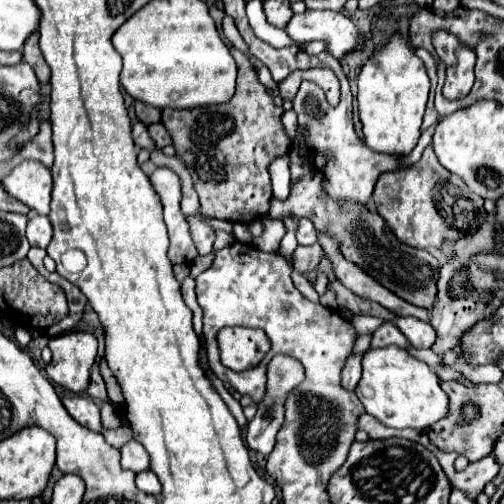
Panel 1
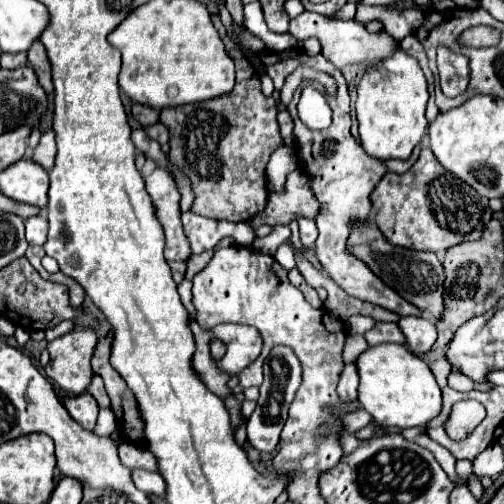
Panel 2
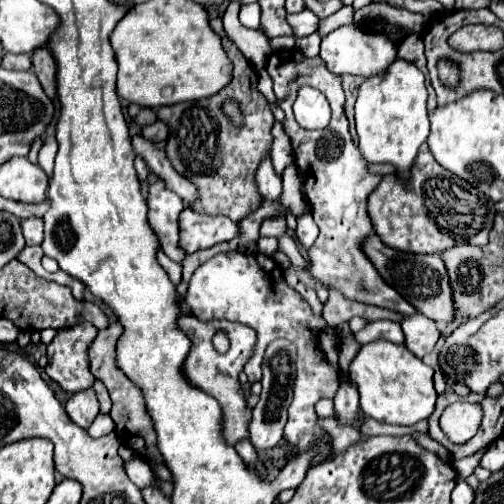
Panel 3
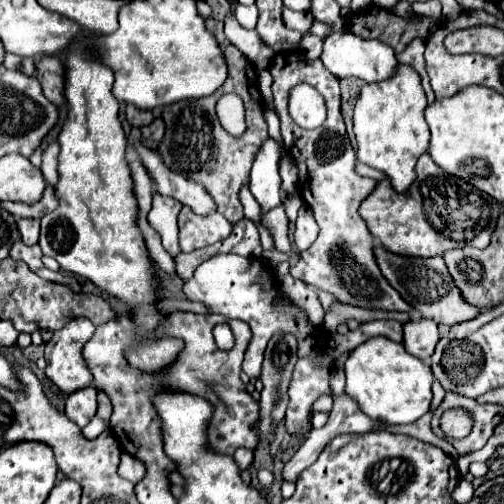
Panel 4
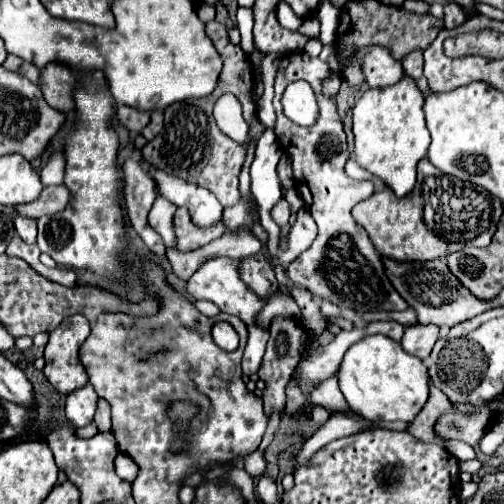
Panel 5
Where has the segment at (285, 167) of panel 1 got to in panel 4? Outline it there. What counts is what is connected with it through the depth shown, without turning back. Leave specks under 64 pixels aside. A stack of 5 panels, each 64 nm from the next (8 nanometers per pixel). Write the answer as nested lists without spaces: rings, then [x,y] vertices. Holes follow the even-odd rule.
[[[266,102],[266,110],[264,110],[264,118],[266,118],[266,124],[268,124],[268,130],[270,130],[270,136],[278,142],[278,144],[282,144],[282,140],[280,140],[280,122],[278,122],[278,116],[276,116],[276,112],[272,112],[270,110],[270,106],[268,106],[268,102]]]

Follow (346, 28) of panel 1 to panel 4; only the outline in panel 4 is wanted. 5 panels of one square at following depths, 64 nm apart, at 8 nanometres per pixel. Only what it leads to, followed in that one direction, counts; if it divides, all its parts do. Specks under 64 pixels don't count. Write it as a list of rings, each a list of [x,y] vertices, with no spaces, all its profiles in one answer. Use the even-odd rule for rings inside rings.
[[[284,6],[282,10],[282,20],[290,30],[298,30],[298,32],[308,32],[312,26],[312,14],[310,12],[294,12],[290,8]],[[340,30],[332,36],[328,36],[324,40],[324,52],[322,52],[322,62],[324,66],[336,76],[336,78],[348,78],[348,76],[356,76],[356,78],[362,78],[366,80],[368,84],[372,82],[382,82],[382,80],[388,80],[394,76],[396,72],[396,66],[398,66],[398,60],[396,60],[396,54],[394,50],[380,42],[380,40],[360,40],[360,38],[354,38],[352,34]]]

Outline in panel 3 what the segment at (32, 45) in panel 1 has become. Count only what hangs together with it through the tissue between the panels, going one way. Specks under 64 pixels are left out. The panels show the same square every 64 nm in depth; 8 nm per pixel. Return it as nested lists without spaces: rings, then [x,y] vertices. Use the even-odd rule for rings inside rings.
[[[38,48],[34,54],[32,54],[34,62],[34,74],[38,76],[44,92],[48,98],[56,98],[56,60],[52,58],[52,52],[48,48]]]

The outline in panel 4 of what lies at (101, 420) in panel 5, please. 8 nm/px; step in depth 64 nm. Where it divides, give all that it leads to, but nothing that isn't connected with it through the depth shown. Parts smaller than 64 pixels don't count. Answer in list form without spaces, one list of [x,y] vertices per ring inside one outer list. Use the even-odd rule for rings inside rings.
[[[98,392],[98,414],[96,416],[102,420],[108,420],[110,414],[112,414],[112,404],[110,404],[108,396],[104,392]]]

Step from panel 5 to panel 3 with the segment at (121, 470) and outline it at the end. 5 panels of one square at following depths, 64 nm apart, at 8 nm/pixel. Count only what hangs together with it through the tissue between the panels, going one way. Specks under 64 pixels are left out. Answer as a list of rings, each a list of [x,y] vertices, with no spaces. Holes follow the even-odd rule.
[[[128,460],[124,462],[124,472],[126,476],[138,486],[138,488],[144,488],[144,486],[150,486],[154,484],[154,474],[150,470],[150,466],[144,462],[144,460]]]

